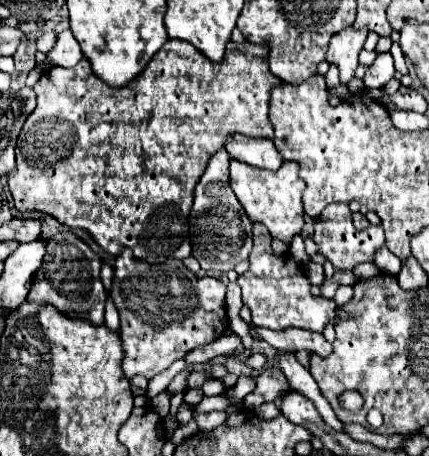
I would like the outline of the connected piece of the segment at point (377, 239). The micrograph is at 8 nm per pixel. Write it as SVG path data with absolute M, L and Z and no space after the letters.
M330 204L320 214L322 222L316 224L316 232L314 232L314 242L320 246L320 254L332 262L334 270L340 270L340 272L352 272L358 264L372 262L374 260L374 250L384 244L382 226L368 226L364 232L358 232L352 226L350 214L346 214L346 212L348 212L346 206Z

